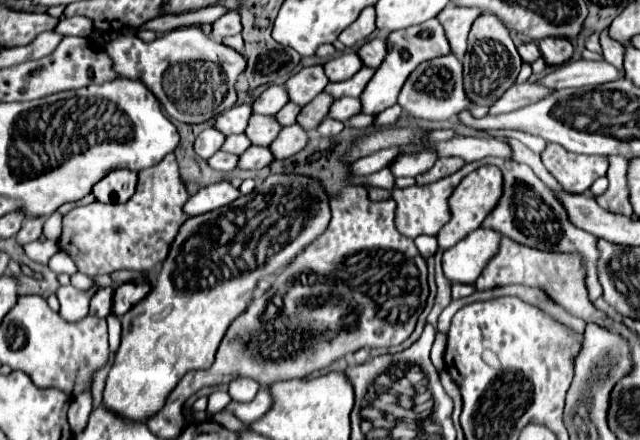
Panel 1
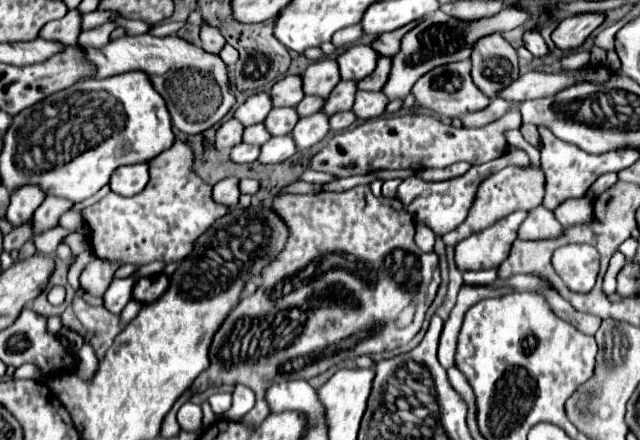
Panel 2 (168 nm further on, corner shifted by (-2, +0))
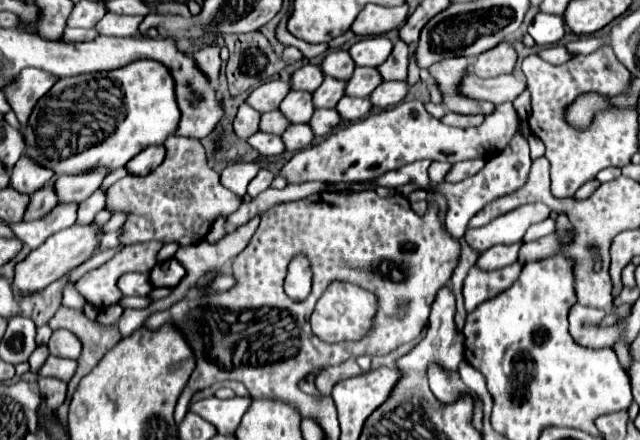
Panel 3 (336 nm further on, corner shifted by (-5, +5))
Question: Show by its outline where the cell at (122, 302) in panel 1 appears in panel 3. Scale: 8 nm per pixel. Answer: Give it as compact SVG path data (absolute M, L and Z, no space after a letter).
M174 258L156 264L156 268L152 268L152 272L150 272L150 280L152 280L154 288L162 288L162 286L174 288L182 280L182 276L184 276L184 268Z

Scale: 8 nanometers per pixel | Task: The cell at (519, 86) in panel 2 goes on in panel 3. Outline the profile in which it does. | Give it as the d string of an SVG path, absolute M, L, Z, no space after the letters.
M472 70L462 82L462 94L476 98L476 100L488 100L492 104L502 104L502 102L512 102L516 100L522 92L526 90L526 82L520 80L514 74L504 74L498 78L482 80L478 78Z

